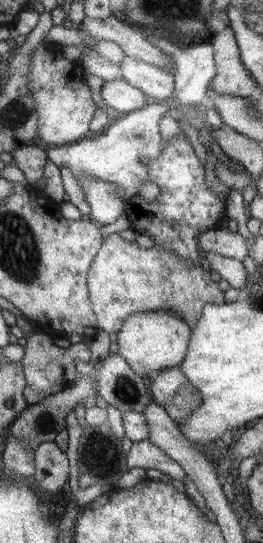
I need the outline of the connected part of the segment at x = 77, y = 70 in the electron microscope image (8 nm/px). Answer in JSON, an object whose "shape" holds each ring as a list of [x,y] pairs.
{"shape":[[[45,43],[29,55],[29,70],[26,85],[32,94],[38,116],[37,136],[53,147],[74,143],[90,135],[87,124],[95,110],[91,93],[85,81],[84,72],[78,62],[63,57],[60,46]]]}

